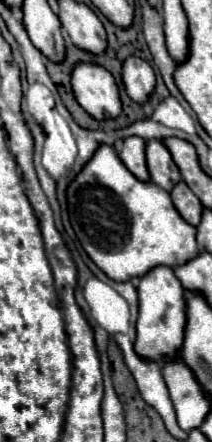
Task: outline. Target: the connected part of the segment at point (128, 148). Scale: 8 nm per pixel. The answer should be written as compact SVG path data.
M131 136L123 140L121 160L129 168L129 172L139 178L141 182L149 182L149 170L145 164L145 140Z

